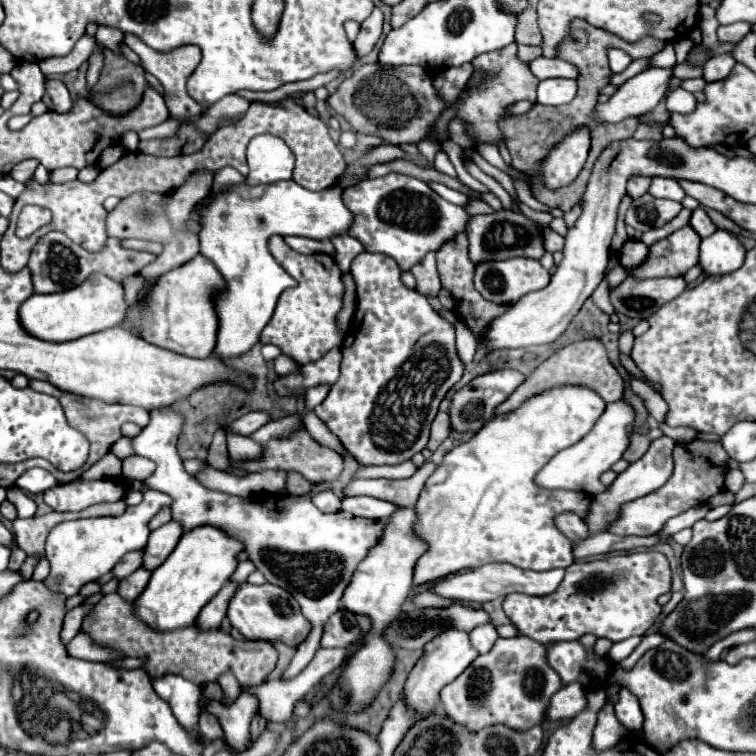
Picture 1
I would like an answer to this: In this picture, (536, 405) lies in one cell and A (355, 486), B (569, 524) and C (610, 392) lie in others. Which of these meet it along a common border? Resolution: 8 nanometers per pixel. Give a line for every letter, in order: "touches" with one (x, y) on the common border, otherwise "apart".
A: touches (423, 486)
B: touches (561, 530)
C: touches (552, 387)

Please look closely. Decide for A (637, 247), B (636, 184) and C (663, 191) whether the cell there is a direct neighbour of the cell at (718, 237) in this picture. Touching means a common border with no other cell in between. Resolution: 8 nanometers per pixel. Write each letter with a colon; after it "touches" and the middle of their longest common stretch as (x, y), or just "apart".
A: apart
B: apart
C: apart

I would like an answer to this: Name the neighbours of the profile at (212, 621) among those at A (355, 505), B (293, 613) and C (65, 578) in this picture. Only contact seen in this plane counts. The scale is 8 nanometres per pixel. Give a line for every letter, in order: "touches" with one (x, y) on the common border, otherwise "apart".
A: apart
B: touches (232, 598)
C: apart

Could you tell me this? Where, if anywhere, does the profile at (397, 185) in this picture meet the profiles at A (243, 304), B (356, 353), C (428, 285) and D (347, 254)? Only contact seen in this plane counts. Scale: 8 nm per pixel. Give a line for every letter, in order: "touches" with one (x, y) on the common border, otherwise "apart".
A: touches (347, 209)
B: touches (386, 254)
C: touches (421, 259)
D: touches (357, 240)

